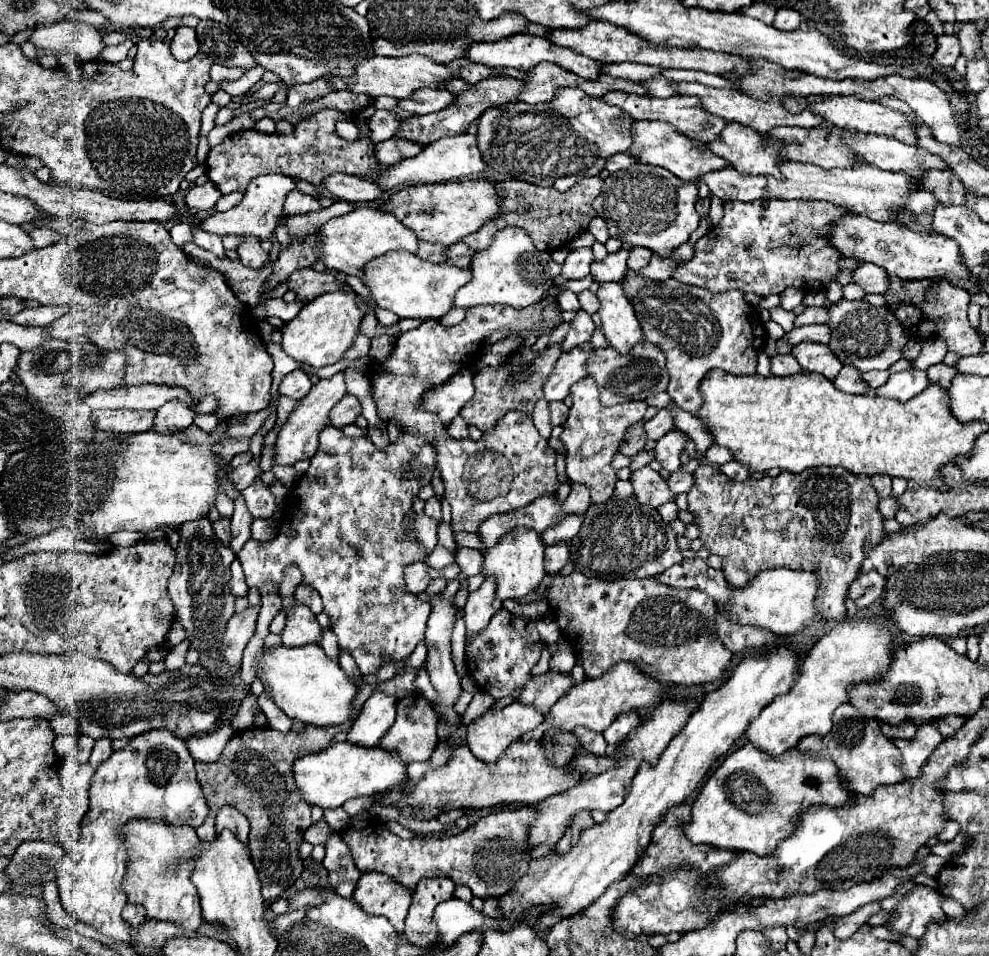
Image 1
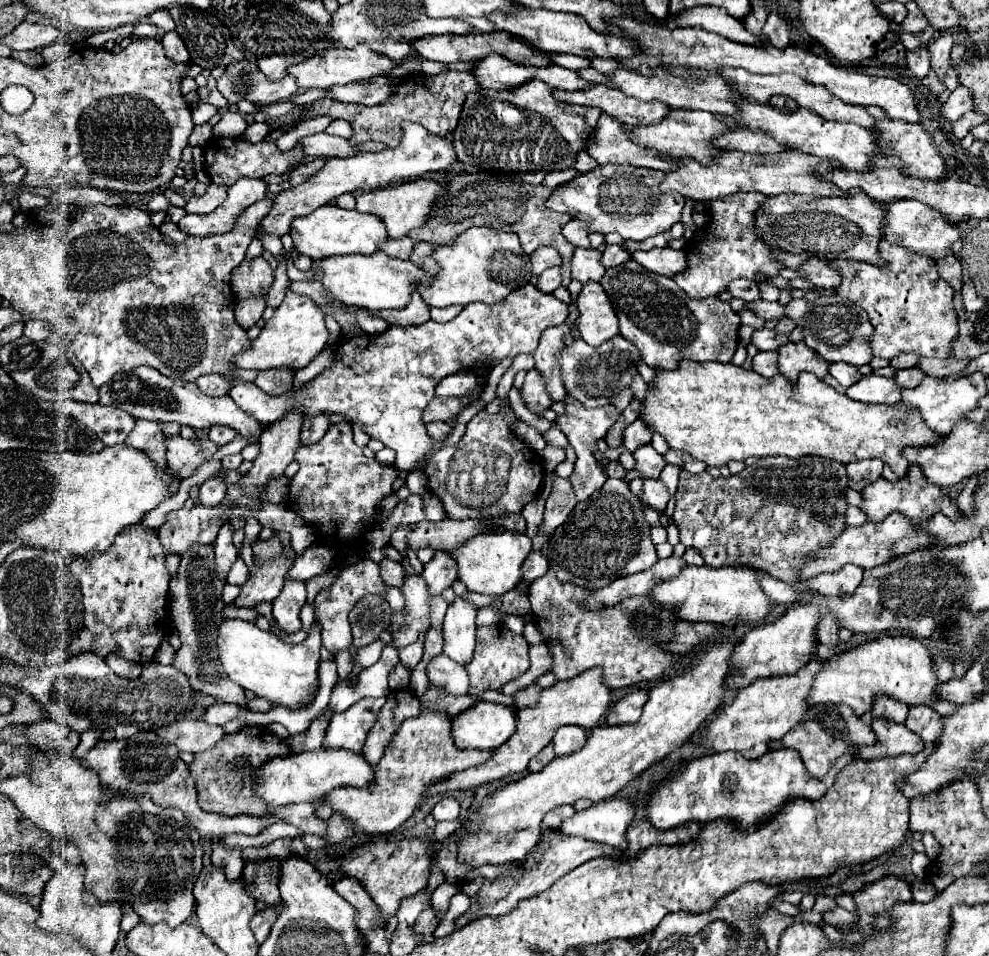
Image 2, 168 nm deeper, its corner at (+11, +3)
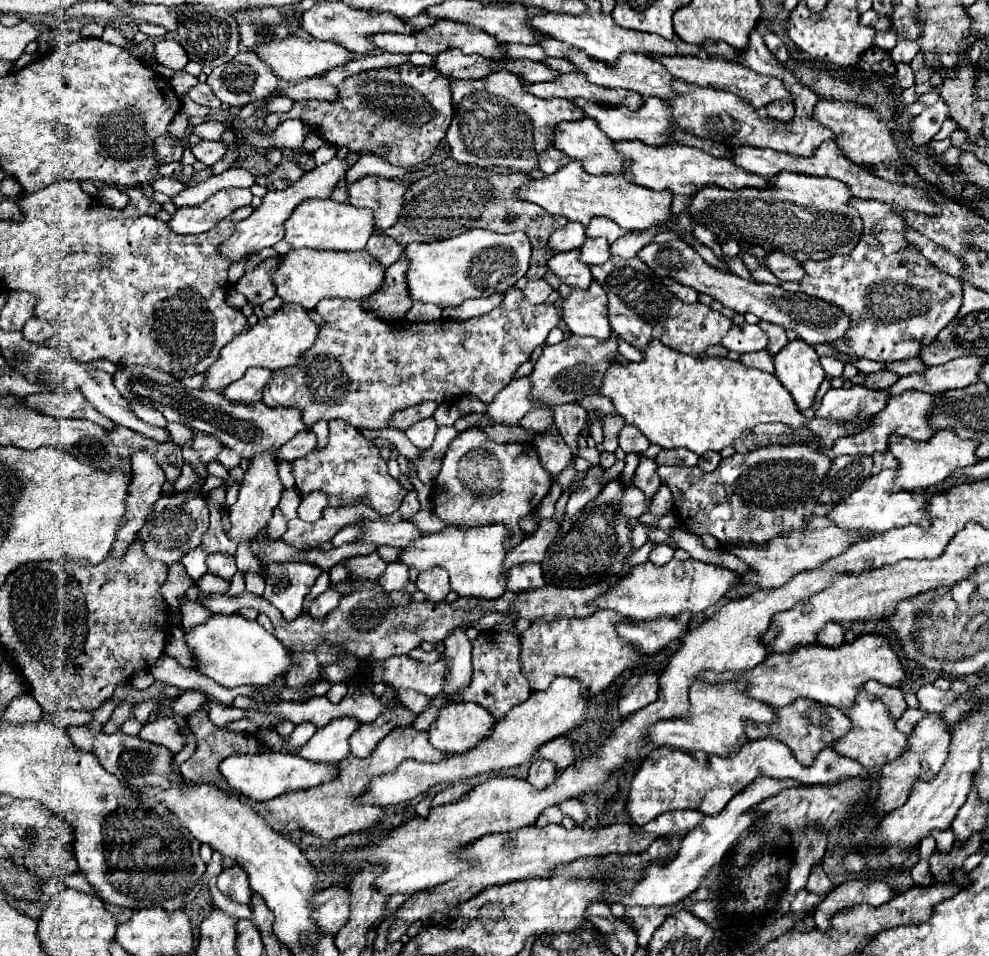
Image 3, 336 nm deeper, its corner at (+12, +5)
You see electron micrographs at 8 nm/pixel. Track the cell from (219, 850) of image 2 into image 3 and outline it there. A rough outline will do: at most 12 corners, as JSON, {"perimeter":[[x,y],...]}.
{"perimeter":[[224,867],[218,889],[236,903],[250,903],[242,867]]}

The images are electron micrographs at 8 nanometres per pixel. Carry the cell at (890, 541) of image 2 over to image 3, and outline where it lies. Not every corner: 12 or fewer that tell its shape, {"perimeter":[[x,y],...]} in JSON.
{"perimeter":[[840,527],[794,531],[764,547],[724,547],[744,581],[776,589],[862,539]]}

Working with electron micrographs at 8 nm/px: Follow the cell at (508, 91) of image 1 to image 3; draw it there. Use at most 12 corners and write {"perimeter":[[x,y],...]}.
{"perimeter":[[404,63],[338,85],[340,99],[270,113],[392,165],[430,159],[452,121],[450,79]]}

